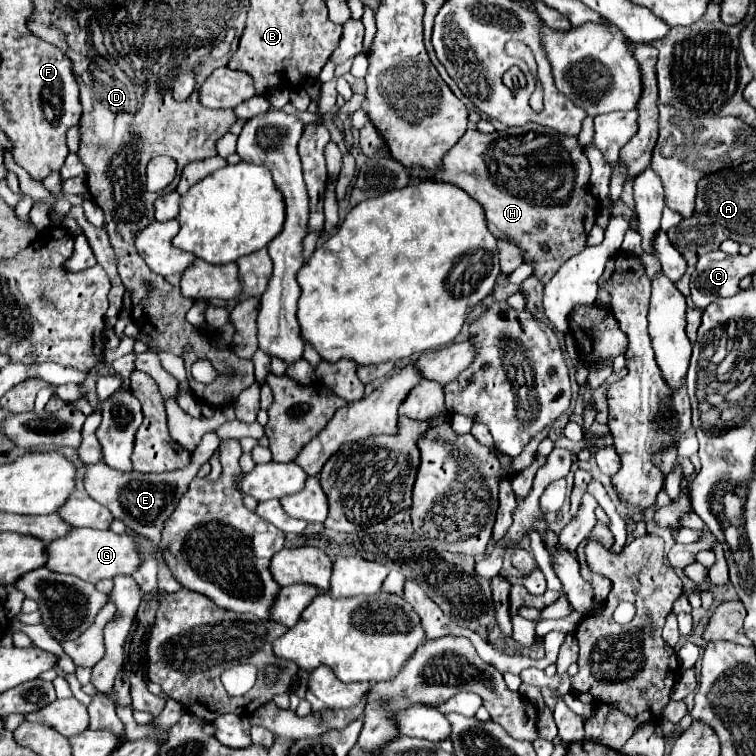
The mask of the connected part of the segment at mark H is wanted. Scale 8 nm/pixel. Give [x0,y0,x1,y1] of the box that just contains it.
[437,123,599,283]

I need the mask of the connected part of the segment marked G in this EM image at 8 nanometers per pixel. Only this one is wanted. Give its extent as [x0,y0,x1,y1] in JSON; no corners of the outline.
[45,529,143,583]

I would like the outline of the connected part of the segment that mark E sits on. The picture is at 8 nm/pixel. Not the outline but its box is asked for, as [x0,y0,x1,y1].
[85,431,219,593]

